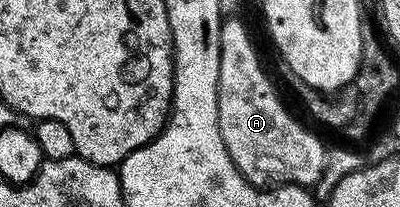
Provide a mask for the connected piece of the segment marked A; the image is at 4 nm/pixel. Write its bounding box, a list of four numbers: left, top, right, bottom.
[219,16,325,188]

